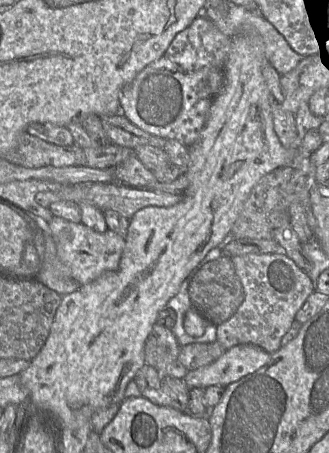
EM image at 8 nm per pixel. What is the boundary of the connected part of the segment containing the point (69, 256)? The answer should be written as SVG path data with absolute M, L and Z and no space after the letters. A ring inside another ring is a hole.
M55 216L48 225L59 260L70 269L72 279L79 285L88 284L103 273L118 269L125 247L125 239L119 234L109 229L104 233L99 233L81 222L73 223Z

